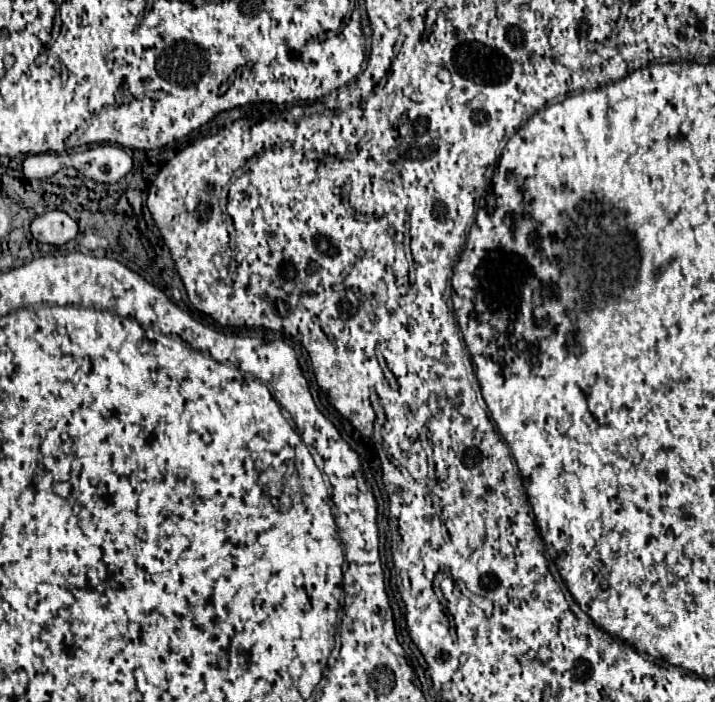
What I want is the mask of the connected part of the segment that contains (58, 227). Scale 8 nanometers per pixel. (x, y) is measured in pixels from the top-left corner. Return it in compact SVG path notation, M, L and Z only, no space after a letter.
M49 211L31 221L31 233L41 243L63 245L77 235L77 223L63 211Z

